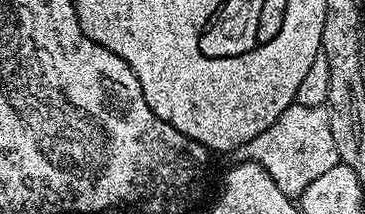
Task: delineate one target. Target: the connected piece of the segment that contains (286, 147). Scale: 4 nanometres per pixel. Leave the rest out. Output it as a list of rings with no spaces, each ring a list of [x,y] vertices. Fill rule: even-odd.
[[[294,102],[285,109],[281,117],[277,117],[273,125],[269,125],[267,131],[257,133],[257,137],[238,147],[238,158],[249,163],[260,163],[265,173],[273,177],[281,193],[297,197],[305,189],[309,189],[309,185],[317,181],[317,177],[340,162],[337,146],[333,141],[331,116],[326,106],[306,107]]]

